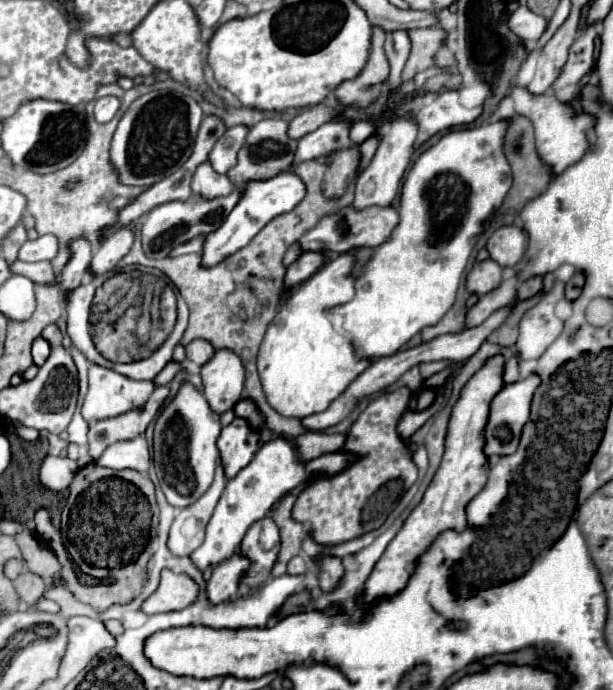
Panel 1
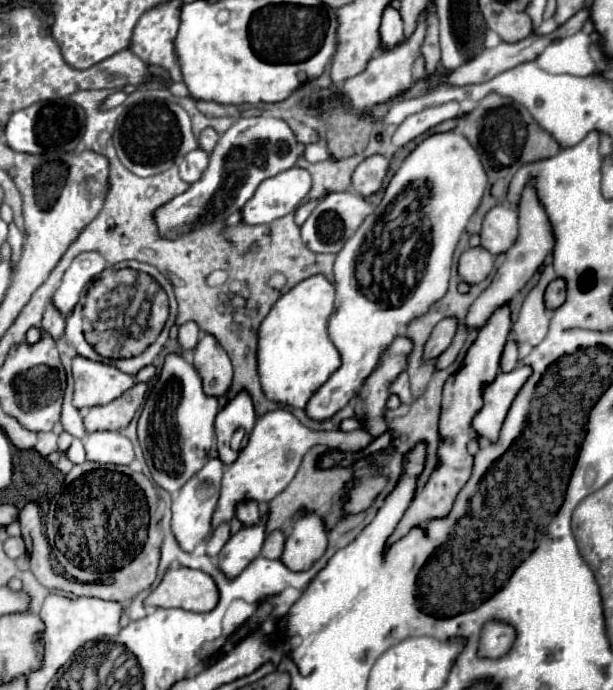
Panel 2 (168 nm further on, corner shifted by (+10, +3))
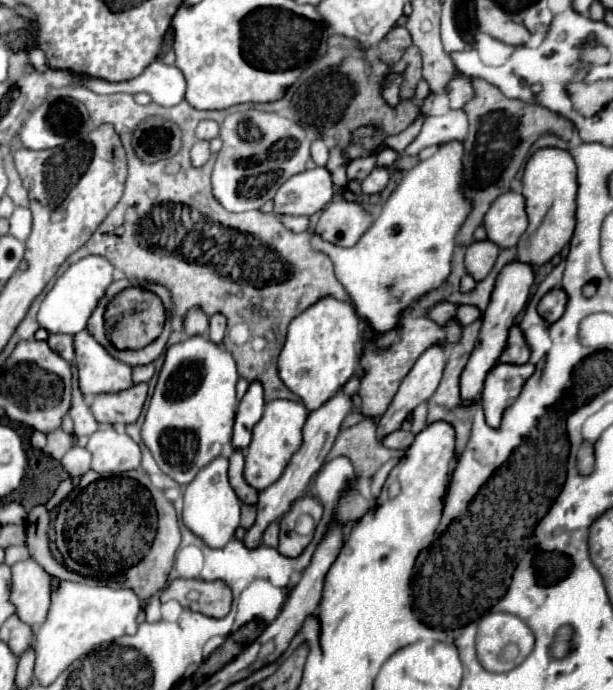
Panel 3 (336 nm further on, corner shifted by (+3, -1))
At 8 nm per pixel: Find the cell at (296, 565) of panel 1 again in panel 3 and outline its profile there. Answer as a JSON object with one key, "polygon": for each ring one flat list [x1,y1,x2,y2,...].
{"polygon":[[278,522,270,524,268,530,266,530,264,536,262,536,262,542,264,542,266,546,270,546,270,548,276,548,276,546,278,546,278,532,280,532,280,524,278,524]]}

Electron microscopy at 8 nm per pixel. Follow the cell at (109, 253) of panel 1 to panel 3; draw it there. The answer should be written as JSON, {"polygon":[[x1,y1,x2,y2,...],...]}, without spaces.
{"polygon":[[86,256,72,264,52,286,52,290,46,294,44,302,38,310,38,322,42,328,46,328,50,334,78,334,86,328,86,322,94,308,98,306,98,300,104,296,108,284,112,282,112,264,108,264,102,256]]}

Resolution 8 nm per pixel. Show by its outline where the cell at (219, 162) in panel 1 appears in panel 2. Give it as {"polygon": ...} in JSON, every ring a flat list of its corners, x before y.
{"polygon":[[205,128,201,134,199,134,199,146,205,150,205,152,211,152,213,150,213,144,217,144,217,132,213,128]]}

